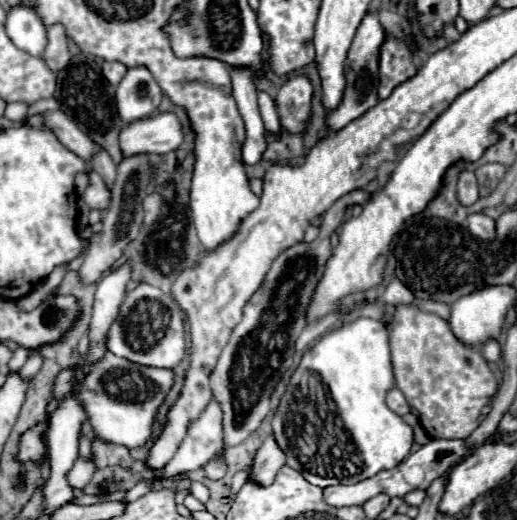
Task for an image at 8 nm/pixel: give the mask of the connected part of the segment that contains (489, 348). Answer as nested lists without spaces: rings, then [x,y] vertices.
[[[490,340],[482,346],[482,356],[488,360],[488,362],[498,362],[500,360],[500,346],[496,340]]]

